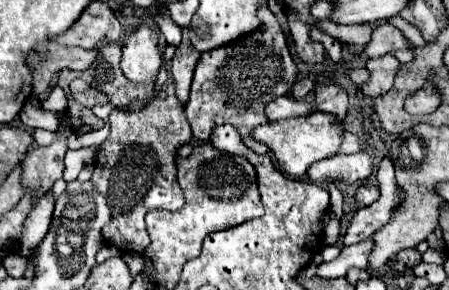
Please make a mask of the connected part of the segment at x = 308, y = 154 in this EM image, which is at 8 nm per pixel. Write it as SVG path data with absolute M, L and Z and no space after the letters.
M315 110L307 118L289 118L283 122L267 122L255 130L253 138L259 142L265 142L273 150L275 160L283 172L287 172L293 178L301 178L301 176L307 176L307 170L311 168L311 164L331 158L341 152L345 124L335 118L337 118L335 114L325 114L325 112Z

